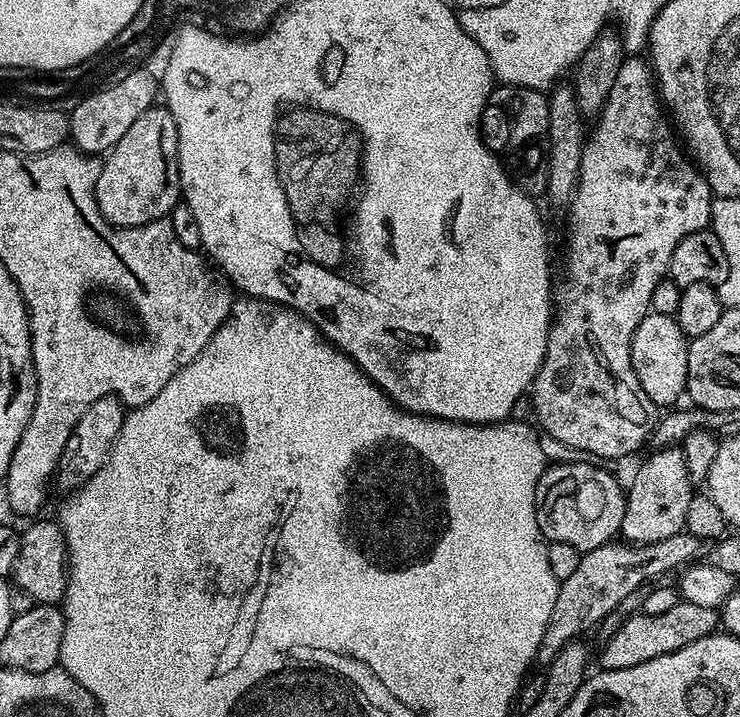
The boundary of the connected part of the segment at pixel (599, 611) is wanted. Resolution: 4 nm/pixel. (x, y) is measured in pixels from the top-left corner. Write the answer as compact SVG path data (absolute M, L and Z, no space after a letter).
M682 530L653 544L609 542L583 553L578 562L578 570L574 570L570 578L559 581L554 614L550 614L546 634L542 634L536 660L547 666L565 646L580 638L587 628L592 628L599 620L606 619L612 611L616 612L626 594L633 593L643 583L655 581L656 576L663 572L675 573L693 561L700 548L702 541Z

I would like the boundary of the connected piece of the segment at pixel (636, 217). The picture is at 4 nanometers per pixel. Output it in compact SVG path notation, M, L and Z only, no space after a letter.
M625 59L623 66L618 70L618 78L614 78L614 86L610 90L608 101L605 102L604 108L595 117L594 123L596 125L593 128L591 125L584 142L580 162L580 176L576 179L575 191L566 205L568 233L564 236L564 277L561 280L559 277L552 285L552 315L554 319L552 325L548 328L546 354L542 358L538 374L532 379L530 389L532 408L536 411L537 421L535 420L535 423L545 433L548 431L558 443L565 444L566 447L573 448L576 452L589 452L590 455L601 456L604 460L616 460L619 456L628 456L631 452L638 451L655 433L658 423L658 413L656 414L658 405L650 402L650 398L646 398L646 390L642 390L632 365L634 330L638 330L642 318L648 315L653 307L651 294L654 293L654 288L658 286L660 280L668 276L668 267L670 266L670 258L674 254L674 246L678 246L678 242L682 242L682 238L686 238L686 234L705 231L709 227L712 218L714 193L708 185L708 179L682 151L681 145L674 135L673 125L670 123L666 112L666 117L664 117L663 111L665 112L662 107L662 97L658 91L656 77L649 61L647 59Z

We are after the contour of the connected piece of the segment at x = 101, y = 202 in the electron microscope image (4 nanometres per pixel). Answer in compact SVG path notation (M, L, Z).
M153 106L103 157L102 174L98 174L96 183L96 205L115 228L129 228L165 219L181 200L176 123L167 107Z

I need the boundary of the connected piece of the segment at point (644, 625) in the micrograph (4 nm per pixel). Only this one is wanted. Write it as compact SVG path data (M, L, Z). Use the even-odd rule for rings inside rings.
M687 602L679 603L672 604L665 612L656 612L653 616L637 614L627 617L623 621L625 624L605 642L604 649L600 652L599 667L604 670L626 670L626 666L642 666L642 662L650 662L650 658L668 656L682 646L717 631L717 609Z

